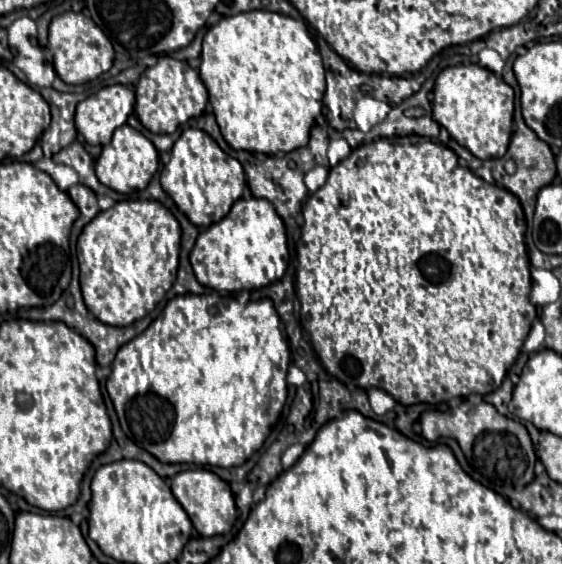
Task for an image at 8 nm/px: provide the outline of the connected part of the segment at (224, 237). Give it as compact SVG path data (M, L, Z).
M262 198L238 200L226 218L200 232L190 252L196 280L212 290L256 290L284 276L288 264L286 230L274 206Z

